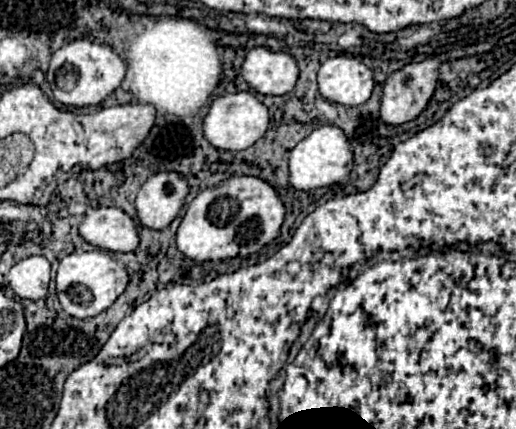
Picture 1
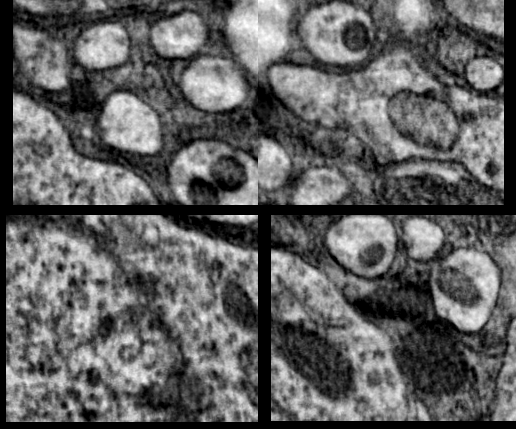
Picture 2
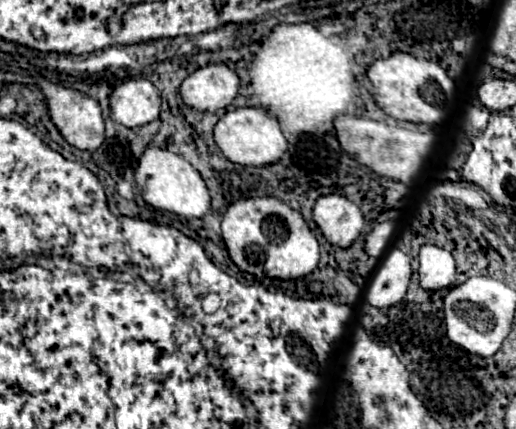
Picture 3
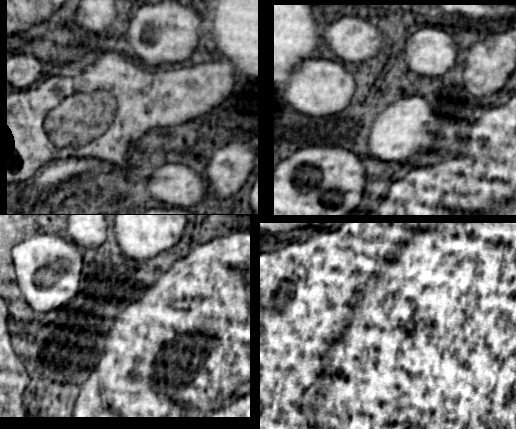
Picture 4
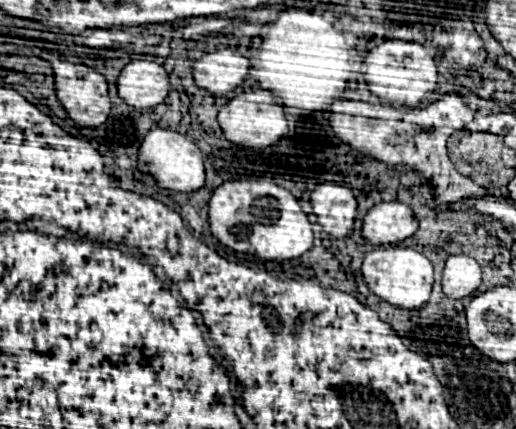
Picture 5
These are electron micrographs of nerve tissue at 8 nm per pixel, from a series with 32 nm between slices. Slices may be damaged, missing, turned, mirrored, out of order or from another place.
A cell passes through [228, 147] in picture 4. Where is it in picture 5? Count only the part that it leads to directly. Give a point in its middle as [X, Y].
[336, 207]

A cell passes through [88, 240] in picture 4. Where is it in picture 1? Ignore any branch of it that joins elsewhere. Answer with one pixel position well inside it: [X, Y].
[30, 278]

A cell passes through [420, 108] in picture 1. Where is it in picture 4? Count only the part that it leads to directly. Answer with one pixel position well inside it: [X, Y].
[489, 64]

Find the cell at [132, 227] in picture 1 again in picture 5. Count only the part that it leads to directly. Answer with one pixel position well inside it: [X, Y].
[388, 223]

